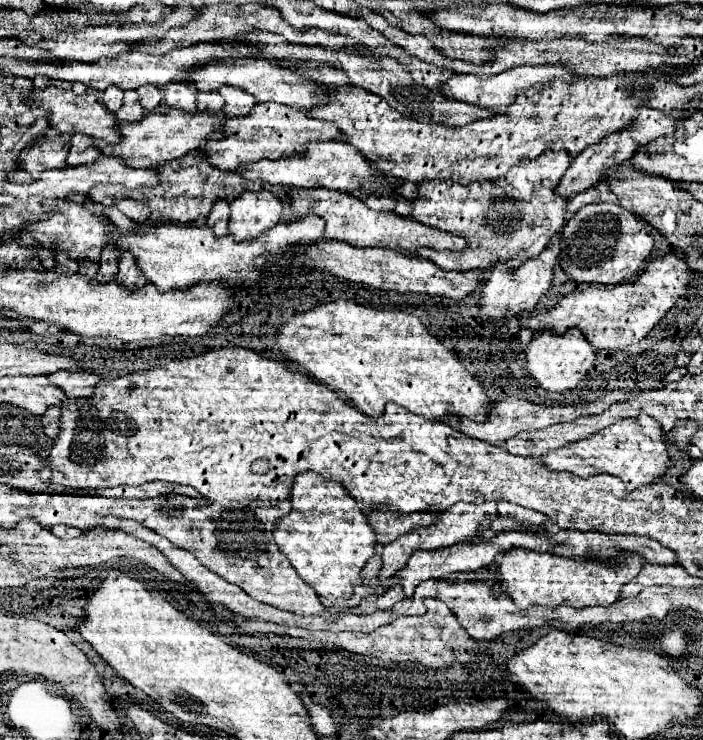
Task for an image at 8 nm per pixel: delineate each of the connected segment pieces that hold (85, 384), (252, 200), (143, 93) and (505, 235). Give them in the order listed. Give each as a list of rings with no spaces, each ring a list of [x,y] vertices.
[[[57,372],[57,374],[49,374],[49,380],[53,380],[55,386],[59,386],[67,398],[87,398],[93,392],[93,386],[97,386],[101,382],[101,378],[97,374],[87,374],[87,372]]]
[[[269,190],[243,192],[231,202],[231,236],[235,240],[255,240],[281,222],[283,200]]]
[[[143,86],[143,88],[137,88],[137,94],[139,94],[139,102],[145,110],[155,110],[161,102],[161,90],[159,88],[151,88],[151,86]]]
[[[565,150],[543,152],[537,160],[511,168],[497,180],[481,180],[473,184],[457,184],[453,180],[425,180],[419,184],[419,200],[413,204],[411,218],[433,228],[463,234],[469,238],[469,248],[463,252],[423,250],[415,256],[431,258],[443,270],[485,270],[497,260],[507,260],[511,266],[523,264],[527,258],[539,256],[551,236],[565,226],[569,198],[559,196],[555,188],[561,176],[571,166],[571,156]]]

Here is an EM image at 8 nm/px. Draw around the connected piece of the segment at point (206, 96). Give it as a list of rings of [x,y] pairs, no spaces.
[[[197,92],[197,110],[209,110],[209,112],[217,112],[223,108],[223,98],[219,96],[219,92]]]

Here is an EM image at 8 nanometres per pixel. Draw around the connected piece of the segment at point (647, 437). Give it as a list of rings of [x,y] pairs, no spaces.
[[[641,414],[637,418],[619,420],[593,436],[571,442],[559,450],[549,450],[547,454],[541,456],[541,462],[549,470],[567,470],[581,478],[587,478],[587,476],[599,474],[599,472],[607,472],[607,474],[619,476],[625,482],[627,490],[635,490],[641,484],[653,482],[653,478],[665,474],[665,470],[671,464],[667,446],[663,442],[661,424],[655,422],[647,414]]]

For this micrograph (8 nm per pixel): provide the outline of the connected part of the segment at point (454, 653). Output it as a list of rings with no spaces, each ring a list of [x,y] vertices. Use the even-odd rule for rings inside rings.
[[[427,600],[427,612],[423,616],[407,616],[397,618],[395,622],[371,632],[323,632],[323,640],[331,640],[337,648],[357,652],[357,654],[373,654],[381,660],[391,662],[421,662],[429,668],[443,668],[451,666],[455,660],[467,664],[475,658],[479,644],[467,634],[467,630],[457,622],[455,614],[441,602],[441,600]]]

